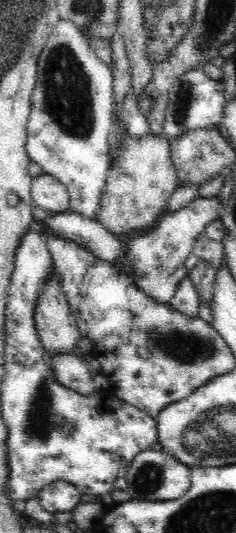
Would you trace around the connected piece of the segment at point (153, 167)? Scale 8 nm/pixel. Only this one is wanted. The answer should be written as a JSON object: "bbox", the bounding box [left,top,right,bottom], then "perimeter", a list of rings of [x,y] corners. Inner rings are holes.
{"bbox":[96,133,181,237],"perimeter":[[[151,133],[141,137],[126,135],[123,149],[117,163],[108,171],[96,217],[103,228],[119,237],[127,237],[153,227],[161,218],[165,203],[181,185],[171,160],[171,140],[164,135]]]}

